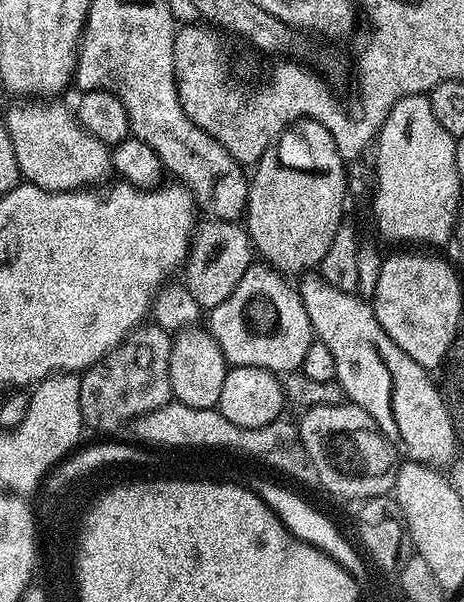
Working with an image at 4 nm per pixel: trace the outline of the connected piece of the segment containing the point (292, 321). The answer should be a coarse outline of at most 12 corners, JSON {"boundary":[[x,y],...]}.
{"boundary":[[253,262],[208,313],[232,367],[298,371],[315,339],[300,291]]}

